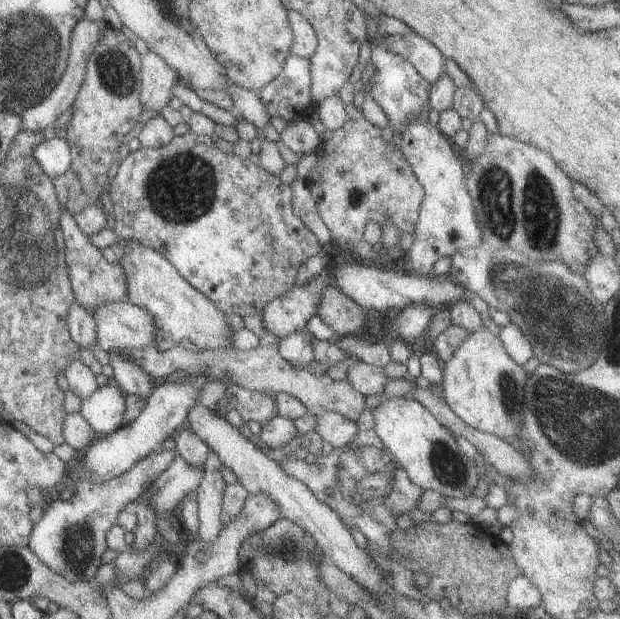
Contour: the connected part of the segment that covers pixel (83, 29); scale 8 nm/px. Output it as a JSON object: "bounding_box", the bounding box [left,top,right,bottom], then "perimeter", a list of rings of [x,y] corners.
{"bounding_box":[19,21,105,133],"perimeter":[[[79,21],[75,27],[73,27],[73,33],[71,33],[71,39],[69,39],[69,57],[67,57],[67,67],[59,79],[59,83],[53,87],[53,91],[43,99],[39,101],[37,105],[25,109],[19,113],[19,125],[21,125],[21,133],[47,133],[51,131],[55,119],[69,107],[73,105],[75,97],[77,97],[77,91],[83,83],[83,77],[85,77],[85,63],[93,51],[93,47],[97,45],[99,37],[101,37],[101,27],[105,23],[97,23],[97,21]]]}

